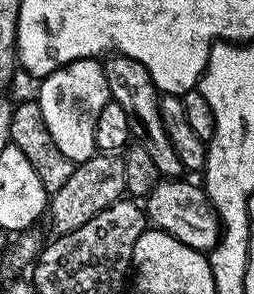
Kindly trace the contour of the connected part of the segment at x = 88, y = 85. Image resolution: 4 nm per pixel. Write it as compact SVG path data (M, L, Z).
M98 59L74 60L63 68L42 77L37 93L41 106L41 114L45 114L45 126L49 126L49 134L53 134L53 142L57 142L57 150L65 154L77 164L84 164L97 154L95 139L97 138L97 117L101 110L111 101L109 82L105 78L105 70Z

